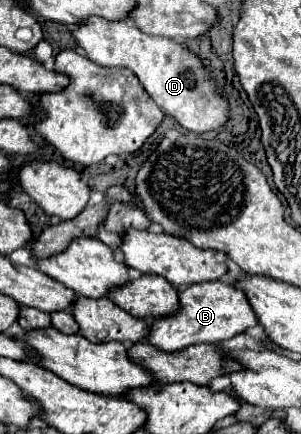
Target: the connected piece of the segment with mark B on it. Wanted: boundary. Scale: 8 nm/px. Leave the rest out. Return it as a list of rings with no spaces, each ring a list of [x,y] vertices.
[[[207,281],[199,285],[189,285],[179,291],[179,309],[171,315],[151,319],[151,335],[147,343],[163,351],[185,349],[195,343],[219,343],[243,333],[247,327],[257,325],[257,317],[241,289],[225,281]]]

